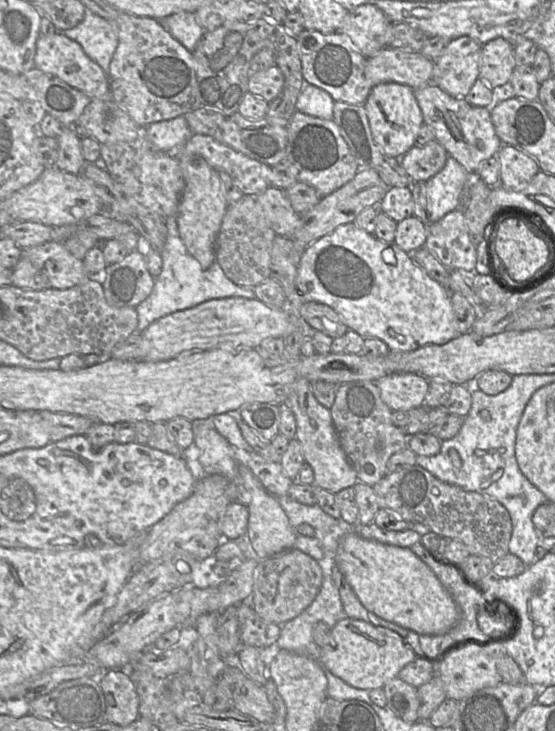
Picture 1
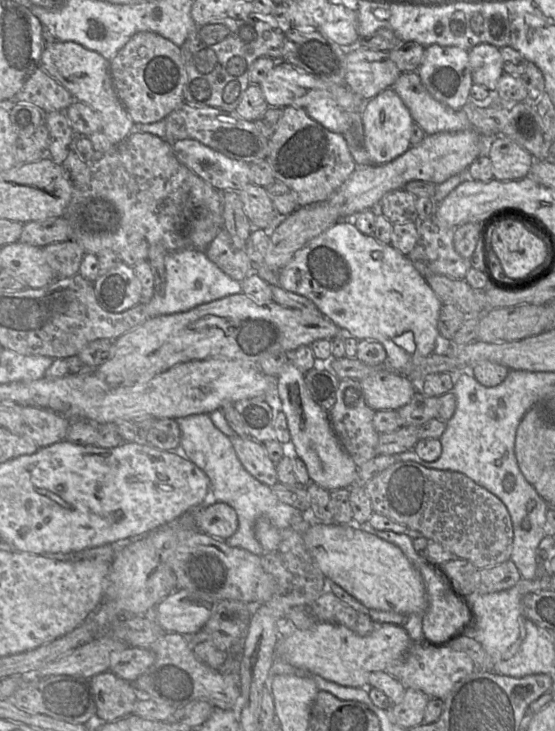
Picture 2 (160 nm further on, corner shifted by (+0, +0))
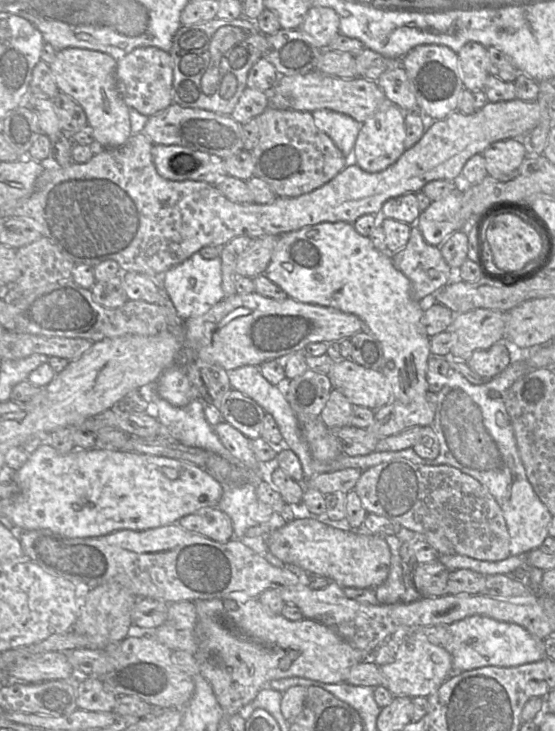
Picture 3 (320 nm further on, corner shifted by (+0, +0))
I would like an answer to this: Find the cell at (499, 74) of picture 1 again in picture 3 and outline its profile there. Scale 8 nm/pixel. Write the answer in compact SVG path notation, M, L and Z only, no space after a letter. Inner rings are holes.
M477 42L466 43L457 53L464 87L470 91L483 90L489 75L487 48Z

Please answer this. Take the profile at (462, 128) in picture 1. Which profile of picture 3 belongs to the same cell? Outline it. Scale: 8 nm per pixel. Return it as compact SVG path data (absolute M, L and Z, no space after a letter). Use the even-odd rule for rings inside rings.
M402 66L384 72L376 81L386 99L405 113L419 112L412 86Z

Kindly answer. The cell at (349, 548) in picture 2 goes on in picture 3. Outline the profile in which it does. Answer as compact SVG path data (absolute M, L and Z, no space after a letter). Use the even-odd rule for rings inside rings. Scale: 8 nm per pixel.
M295 518L272 531L267 537L267 545L284 563L323 576L341 587L376 588L385 582L390 571L391 551L383 537L343 531L312 518Z

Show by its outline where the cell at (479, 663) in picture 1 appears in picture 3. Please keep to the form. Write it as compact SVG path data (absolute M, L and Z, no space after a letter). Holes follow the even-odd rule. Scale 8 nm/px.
M412 631L397 644L394 661L380 666L380 669L385 677L385 687L394 697L427 697L453 673L452 656L443 646L434 645L424 636Z

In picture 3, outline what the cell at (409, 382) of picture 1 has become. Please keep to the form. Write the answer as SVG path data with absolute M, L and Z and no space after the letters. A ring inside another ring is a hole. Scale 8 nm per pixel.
M350 359L337 360L327 376L333 388L344 394L352 405L376 410L395 400L392 386L381 371L363 367Z

